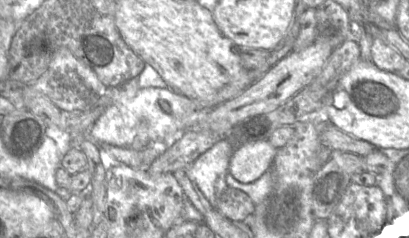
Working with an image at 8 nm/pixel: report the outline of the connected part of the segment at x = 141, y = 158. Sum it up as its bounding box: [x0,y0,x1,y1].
[100,143,168,170]

